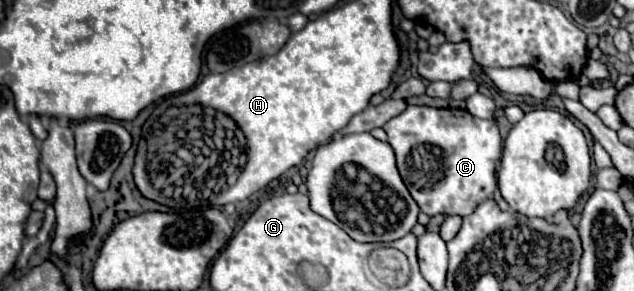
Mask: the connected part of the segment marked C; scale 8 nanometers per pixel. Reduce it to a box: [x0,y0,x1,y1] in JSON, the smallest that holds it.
[382,105,502,217]

